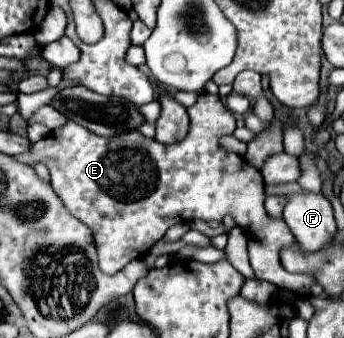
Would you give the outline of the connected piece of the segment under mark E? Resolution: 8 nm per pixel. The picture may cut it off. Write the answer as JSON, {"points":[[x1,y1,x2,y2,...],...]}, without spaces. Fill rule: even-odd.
{"points":[[201,93,197,103,189,107,187,113,191,119,189,133,173,145,165,145,155,139,143,137,139,131,121,133,121,137,97,137,95,133,89,133,89,129,73,121,67,121,67,125,63,125,61,129,55,129,41,141,33,143,33,151,21,157,35,157,35,163,47,165,51,173,53,191,57,193,57,197,61,197,65,209,69,209,73,217,89,225,89,229,93,231,97,255,99,255,99,267,107,275,121,271,131,259,143,257,165,235,165,231,179,221,203,219,203,221,221,223,225,215,231,215,237,227,249,231,247,250,255,277,265,279,277,285,279,289,293,291,297,295,309,295,309,285,313,283,313,279,309,275,287,273,279,263,281,247,293,245,295,237,283,219,267,215,263,207,265,193,263,193,261,173,255,167,247,165,241,155,237,153,231,155,227,149,221,149,219,139,235,131,233,113,221,103,217,95,211,93]]}

